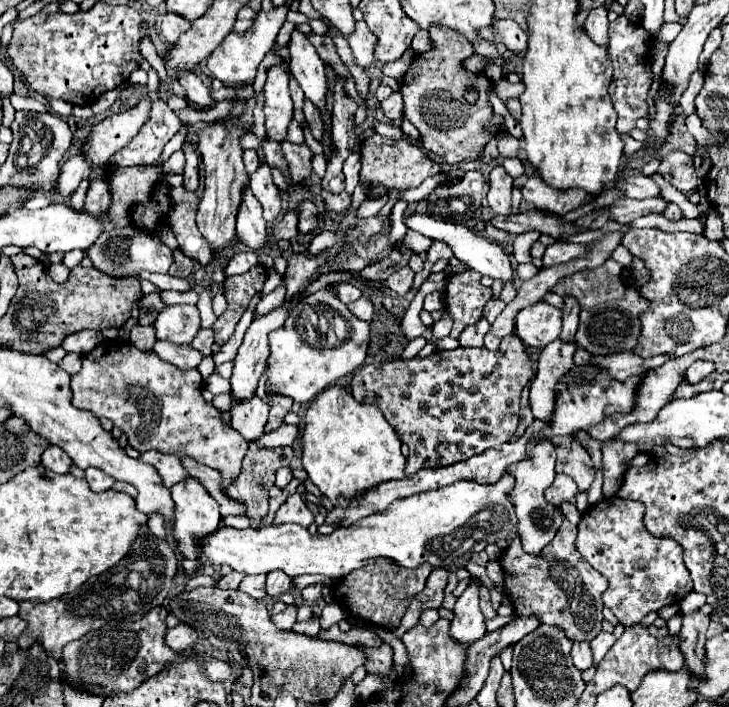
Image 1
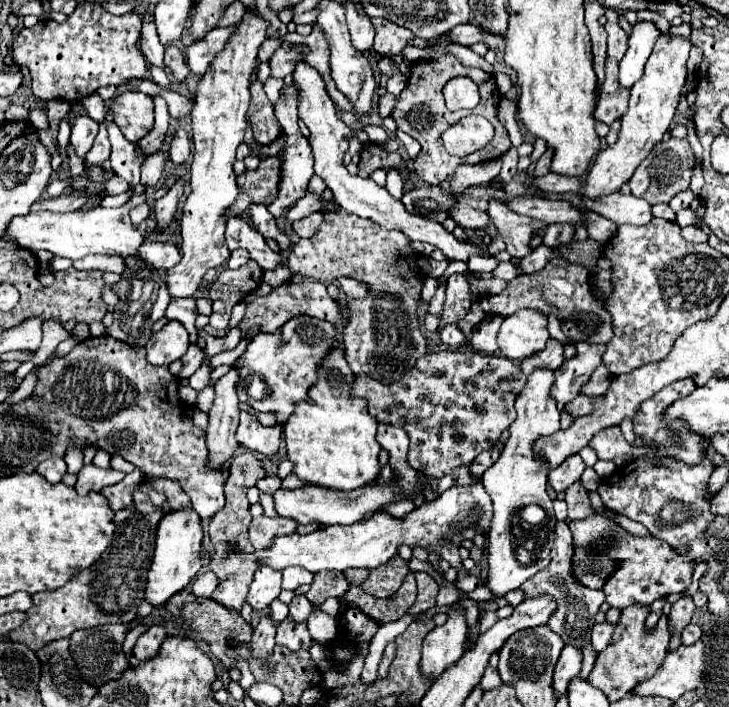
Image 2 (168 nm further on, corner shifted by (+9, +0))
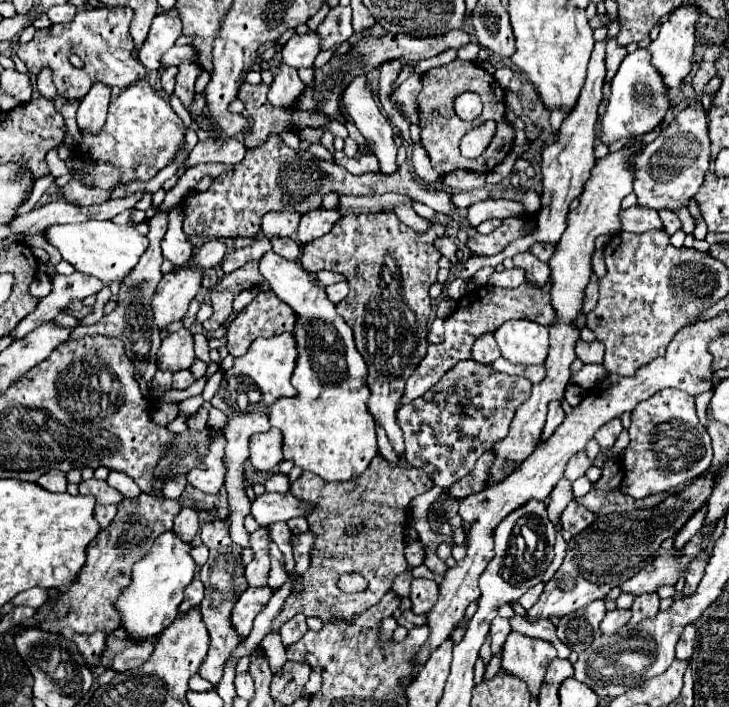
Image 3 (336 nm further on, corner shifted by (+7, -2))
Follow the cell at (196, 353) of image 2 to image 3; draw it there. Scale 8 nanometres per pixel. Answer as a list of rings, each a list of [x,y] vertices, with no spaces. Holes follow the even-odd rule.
[[[180,370],[180,372],[174,374],[172,388],[176,388],[176,390],[184,390],[184,388],[188,388],[192,382],[194,382],[192,372],[190,372],[190,370]]]

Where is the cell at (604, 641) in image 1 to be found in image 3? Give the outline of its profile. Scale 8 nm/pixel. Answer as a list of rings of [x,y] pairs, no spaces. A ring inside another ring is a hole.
[[[616,608],[616,610],[612,610],[612,612],[608,612],[608,614],[604,616],[604,620],[602,620],[602,624],[600,624],[600,630],[602,630],[604,636],[612,636],[612,634],[616,634],[618,628],[624,626],[628,620],[630,620],[630,610],[620,610],[620,608]]]

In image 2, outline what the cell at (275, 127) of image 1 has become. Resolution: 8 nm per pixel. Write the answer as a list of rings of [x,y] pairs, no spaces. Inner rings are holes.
[[[282,44],[282,46],[274,52],[274,56],[270,58],[270,70],[272,70],[270,76],[272,76],[272,78],[284,78],[286,74],[292,74],[294,64],[296,64],[298,60],[302,60],[302,58],[300,58],[300,52],[292,50],[290,44]]]

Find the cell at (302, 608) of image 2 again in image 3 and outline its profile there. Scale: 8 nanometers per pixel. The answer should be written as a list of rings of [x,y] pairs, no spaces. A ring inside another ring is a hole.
[[[302,614],[294,616],[292,620],[288,620],[282,628],[280,628],[280,638],[282,638],[282,644],[288,648],[292,646],[294,642],[298,642],[304,634],[306,634],[308,626],[306,626],[306,618],[302,618]]]

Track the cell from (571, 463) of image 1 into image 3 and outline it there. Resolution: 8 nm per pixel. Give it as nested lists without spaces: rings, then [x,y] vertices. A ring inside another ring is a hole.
[[[574,500],[568,504],[568,508],[562,514],[562,530],[568,530],[570,534],[582,532],[592,522],[594,522],[594,514],[588,508],[576,504]]]

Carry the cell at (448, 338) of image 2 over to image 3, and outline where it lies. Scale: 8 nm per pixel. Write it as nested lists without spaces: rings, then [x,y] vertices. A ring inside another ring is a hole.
[[[436,318],[430,326],[430,332],[428,332],[428,342],[430,344],[440,344],[444,340],[444,320]]]

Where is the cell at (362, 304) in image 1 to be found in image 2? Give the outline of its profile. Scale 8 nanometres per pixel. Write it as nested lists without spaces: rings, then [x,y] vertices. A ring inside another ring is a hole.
[[[306,280],[306,282],[300,282],[300,284],[294,284],[294,282],[288,282],[288,284],[282,284],[278,288],[274,288],[268,296],[262,296],[262,298],[254,298],[248,302],[248,308],[246,308],[246,316],[240,324],[242,328],[242,336],[246,336],[248,328],[250,326],[260,326],[262,332],[276,332],[286,320],[290,320],[292,316],[298,316],[298,314],[308,314],[308,316],[316,316],[320,320],[328,320],[332,324],[336,324],[338,320],[342,320],[342,308],[336,300],[332,300],[326,292],[326,284],[322,282],[312,282],[312,280]]]

